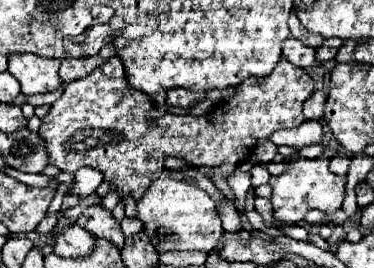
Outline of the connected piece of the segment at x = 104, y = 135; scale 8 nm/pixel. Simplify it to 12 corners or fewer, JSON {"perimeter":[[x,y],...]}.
{"perimeter":[[114,56],[42,120],[50,164],[138,200],[164,156],[222,178],[304,122],[282,58],[206,116],[168,114]]}

